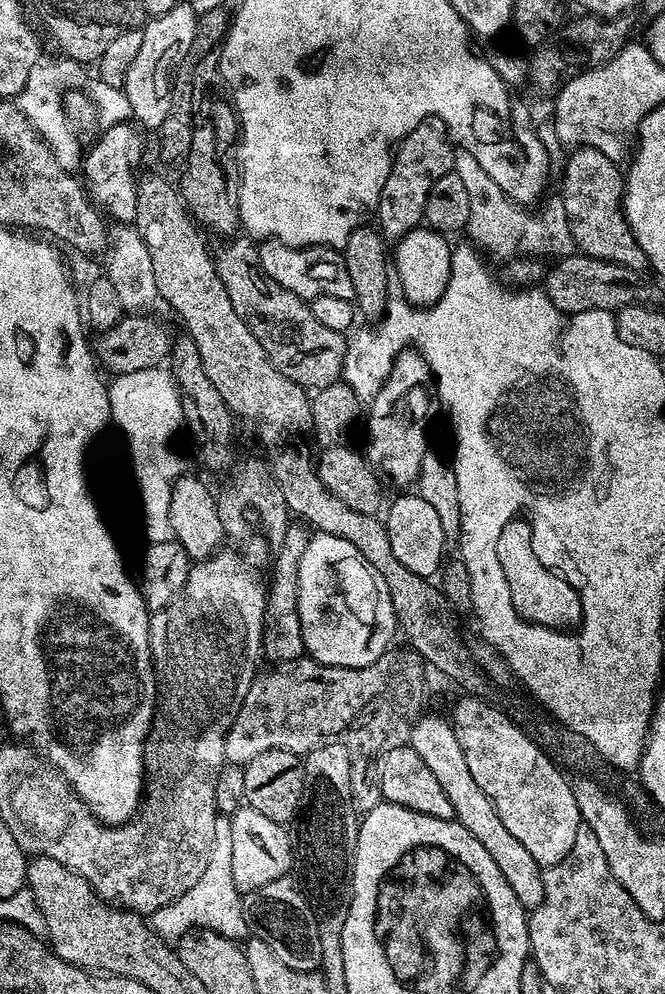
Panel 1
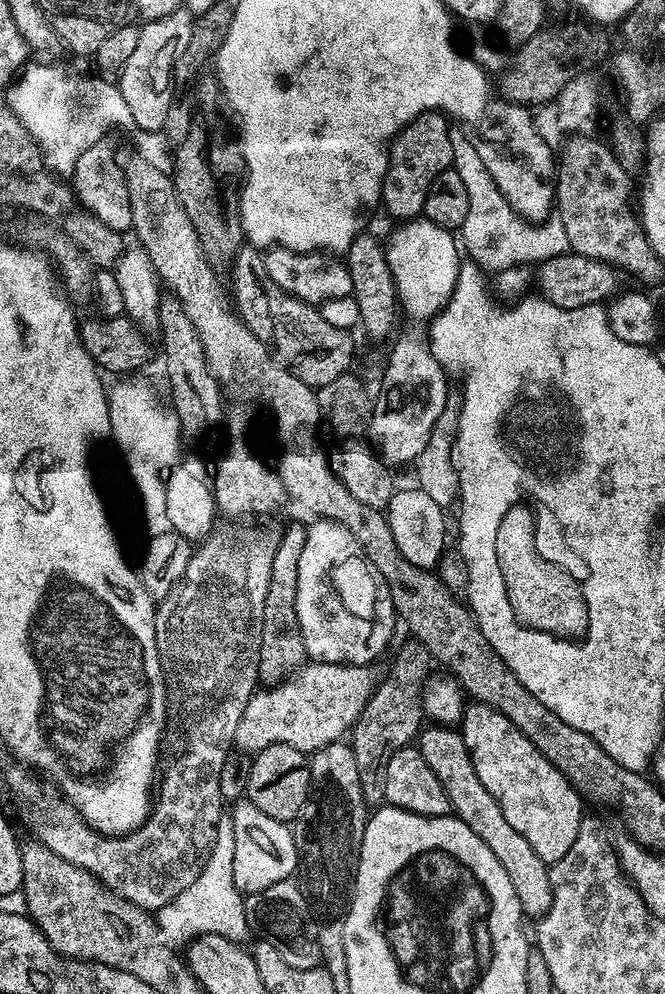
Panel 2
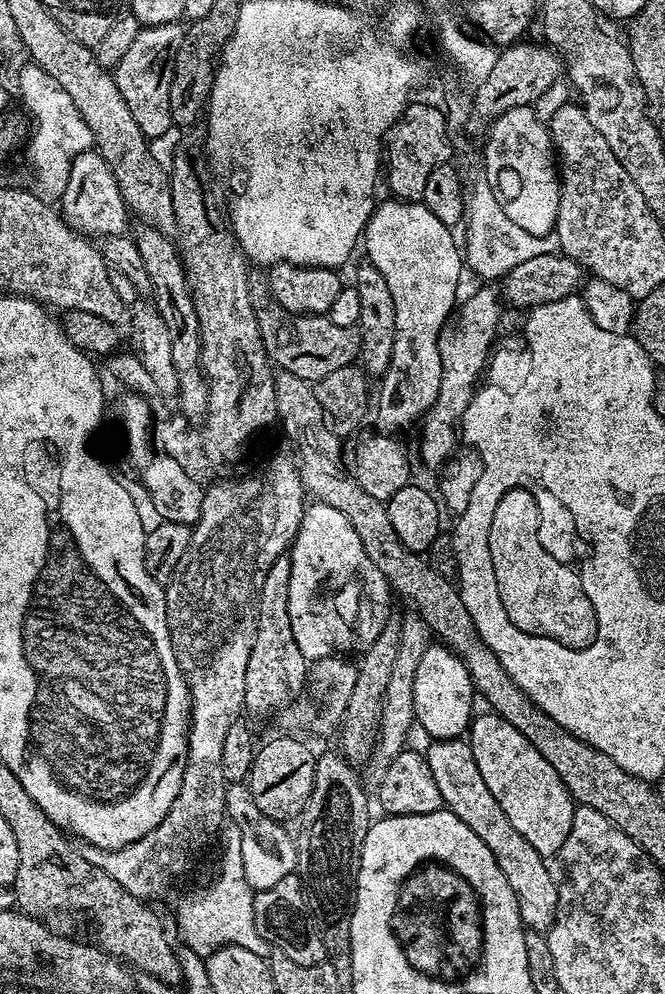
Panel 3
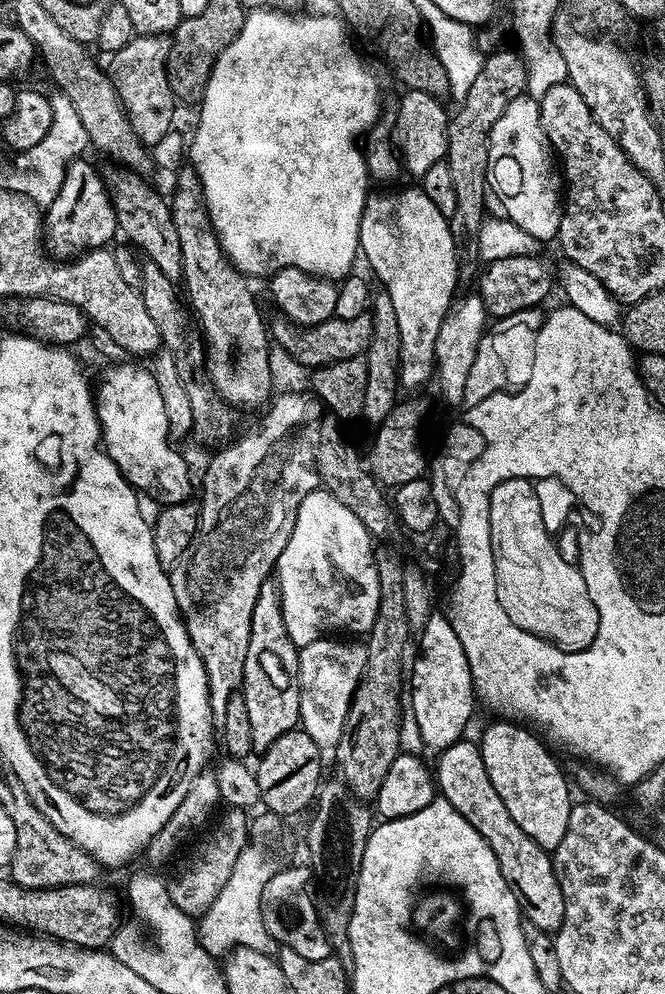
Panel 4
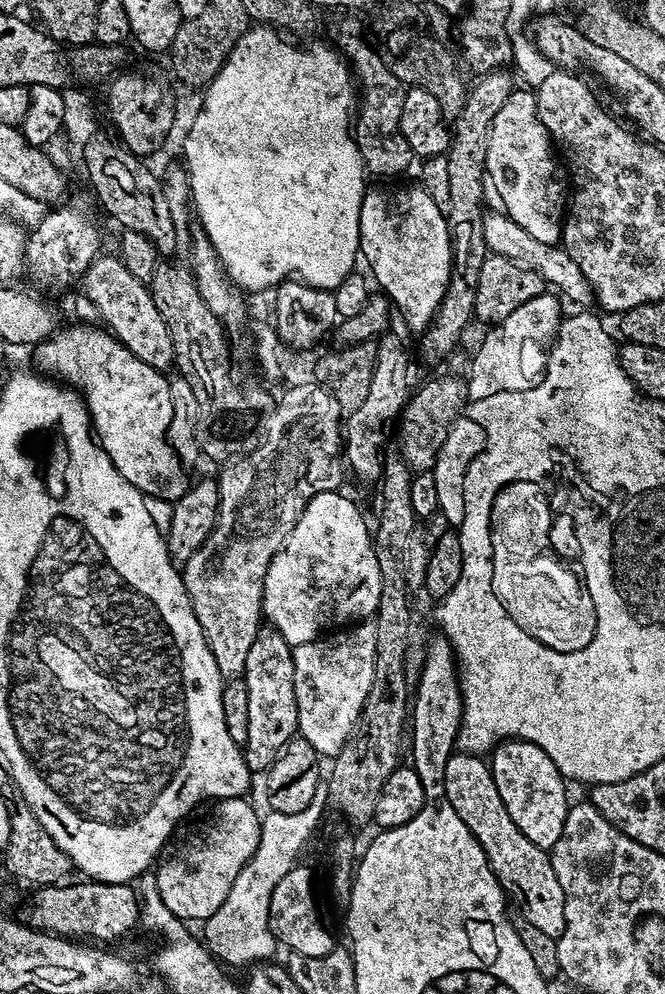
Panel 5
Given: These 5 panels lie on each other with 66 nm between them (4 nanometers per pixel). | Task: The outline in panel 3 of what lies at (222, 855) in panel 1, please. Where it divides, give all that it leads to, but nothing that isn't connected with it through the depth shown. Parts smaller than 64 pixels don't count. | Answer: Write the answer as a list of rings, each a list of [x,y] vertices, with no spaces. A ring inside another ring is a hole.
[[[232,842],[224,852],[224,869],[221,870],[220,877],[209,888],[204,888],[197,896],[182,901],[176,908],[176,924],[180,927],[180,940],[186,944],[184,946],[187,951],[207,954],[214,948],[233,944],[267,957],[270,946],[260,937],[254,926],[253,895],[254,890],[244,881],[240,845]]]

